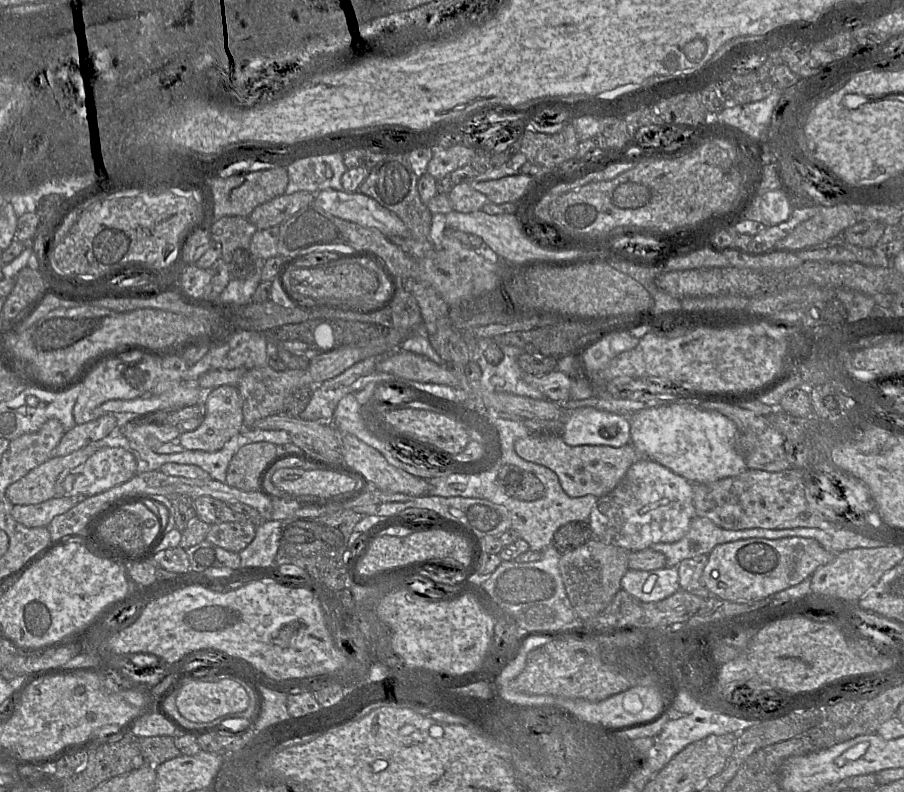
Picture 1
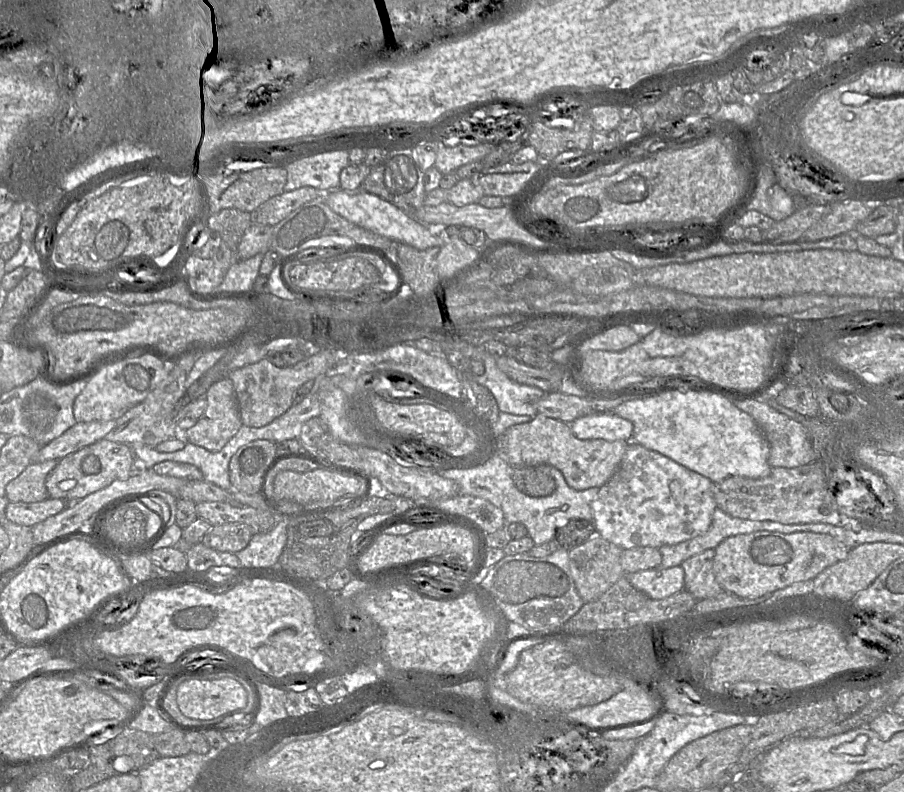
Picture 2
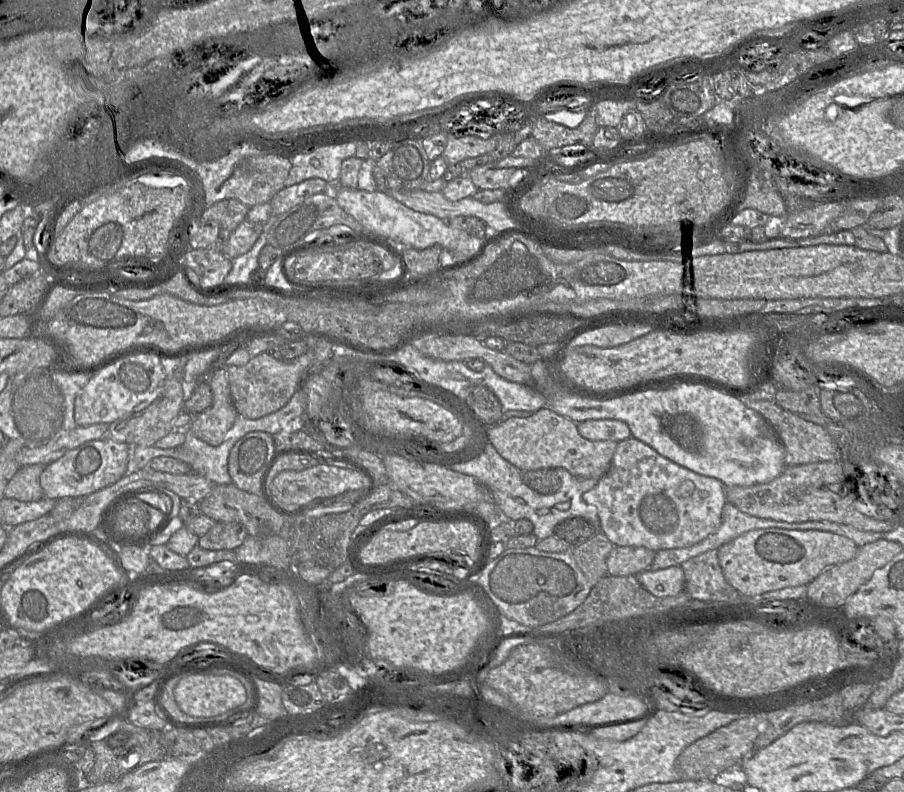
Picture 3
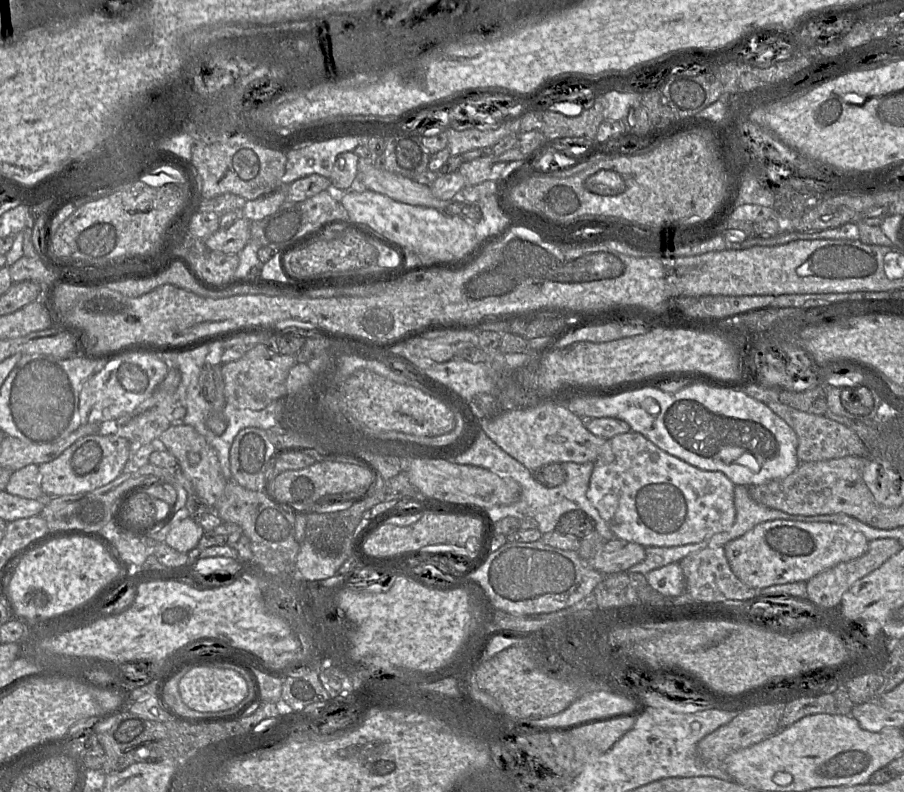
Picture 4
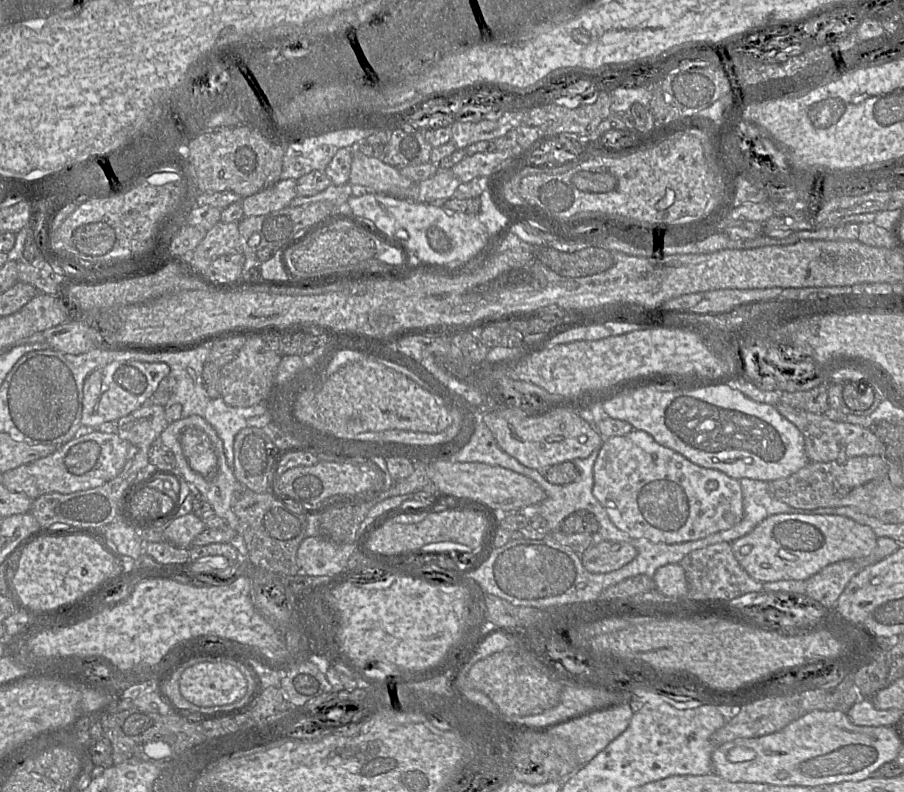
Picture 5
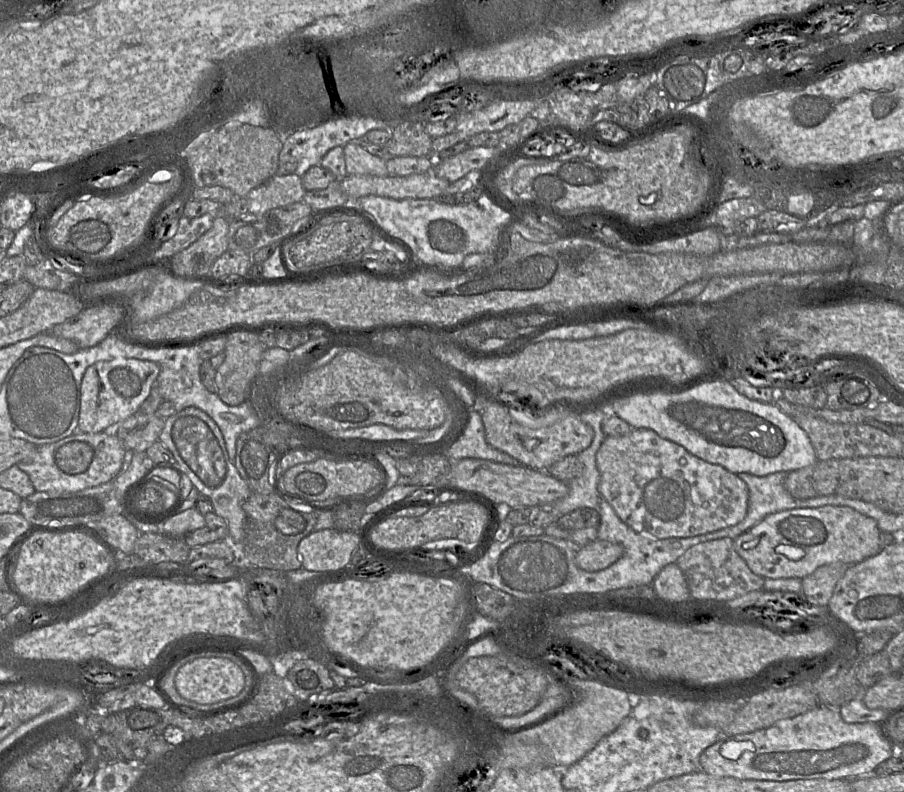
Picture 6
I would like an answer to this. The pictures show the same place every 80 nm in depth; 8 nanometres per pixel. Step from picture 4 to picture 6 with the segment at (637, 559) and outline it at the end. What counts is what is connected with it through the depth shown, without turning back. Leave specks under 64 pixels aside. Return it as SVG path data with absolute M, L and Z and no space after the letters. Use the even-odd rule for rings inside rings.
M597 539L578 548L575 563L582 570L596 572L615 563L624 553L625 548L622 544Z

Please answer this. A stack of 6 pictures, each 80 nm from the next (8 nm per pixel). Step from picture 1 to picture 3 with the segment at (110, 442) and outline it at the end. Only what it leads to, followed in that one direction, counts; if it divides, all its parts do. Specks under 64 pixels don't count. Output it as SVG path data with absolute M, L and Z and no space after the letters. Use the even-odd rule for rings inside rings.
M32 464L20 467L5 489L5 497L19 501L37 501L44 497L40 476L47 465Z

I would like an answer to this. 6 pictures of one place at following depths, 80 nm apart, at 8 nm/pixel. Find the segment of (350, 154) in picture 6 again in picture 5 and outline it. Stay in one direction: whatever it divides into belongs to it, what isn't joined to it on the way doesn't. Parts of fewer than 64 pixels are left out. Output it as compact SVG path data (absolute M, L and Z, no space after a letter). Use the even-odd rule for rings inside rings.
M352 145L349 183L358 192L376 192L398 197L398 191L412 186L413 181L401 175L398 168L378 158L368 157L359 151L359 145Z

